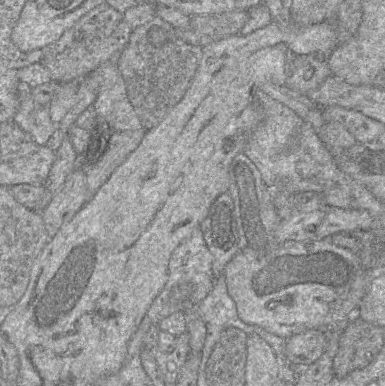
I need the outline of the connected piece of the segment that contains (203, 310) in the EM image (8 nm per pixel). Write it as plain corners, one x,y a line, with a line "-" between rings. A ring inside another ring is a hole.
223,275
215,279
211,292
195,309
206,325
206,338
201,350
204,362
208,362
222,332
228,327
235,327
248,335
260,336
273,348
280,363
289,363
285,355
286,339
260,326
245,323
239,318
236,304
228,293

